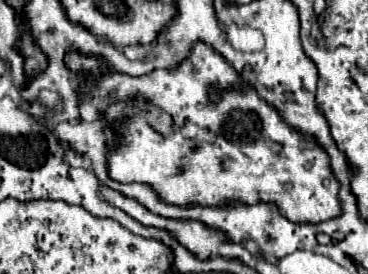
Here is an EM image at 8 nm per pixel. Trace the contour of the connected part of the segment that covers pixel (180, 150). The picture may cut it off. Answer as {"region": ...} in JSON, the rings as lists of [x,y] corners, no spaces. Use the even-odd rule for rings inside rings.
{"region":[[[202,40],[194,44],[190,56],[177,68],[158,68],[144,76],[110,72],[100,56],[90,56],[80,50],[66,52],[64,64],[72,72],[98,80],[96,86],[84,82],[78,96],[106,102],[102,116],[108,120],[108,130],[118,142],[118,146],[106,148],[106,168],[112,180],[122,184],[150,184],[150,188],[162,194],[160,200],[172,206],[226,204],[226,200],[258,204],[258,200],[266,200],[276,204],[280,214],[296,224],[320,224],[342,212],[338,200],[340,184],[334,172],[330,172],[330,156],[310,136],[302,136],[302,132],[294,132],[294,128],[282,124],[282,116],[266,100],[258,100],[254,88],[244,88],[242,76],[230,68],[230,62],[208,44],[202,44]],[[212,86],[220,92],[220,100],[214,104],[210,104]],[[140,94],[170,114],[174,134],[160,136],[140,114],[132,114],[134,98]],[[188,122],[198,126],[200,134],[184,138],[182,126]],[[272,142],[278,142],[282,148],[272,152]],[[300,142],[308,142],[312,148],[302,150]],[[284,182],[292,182],[292,190],[282,192]]]}

